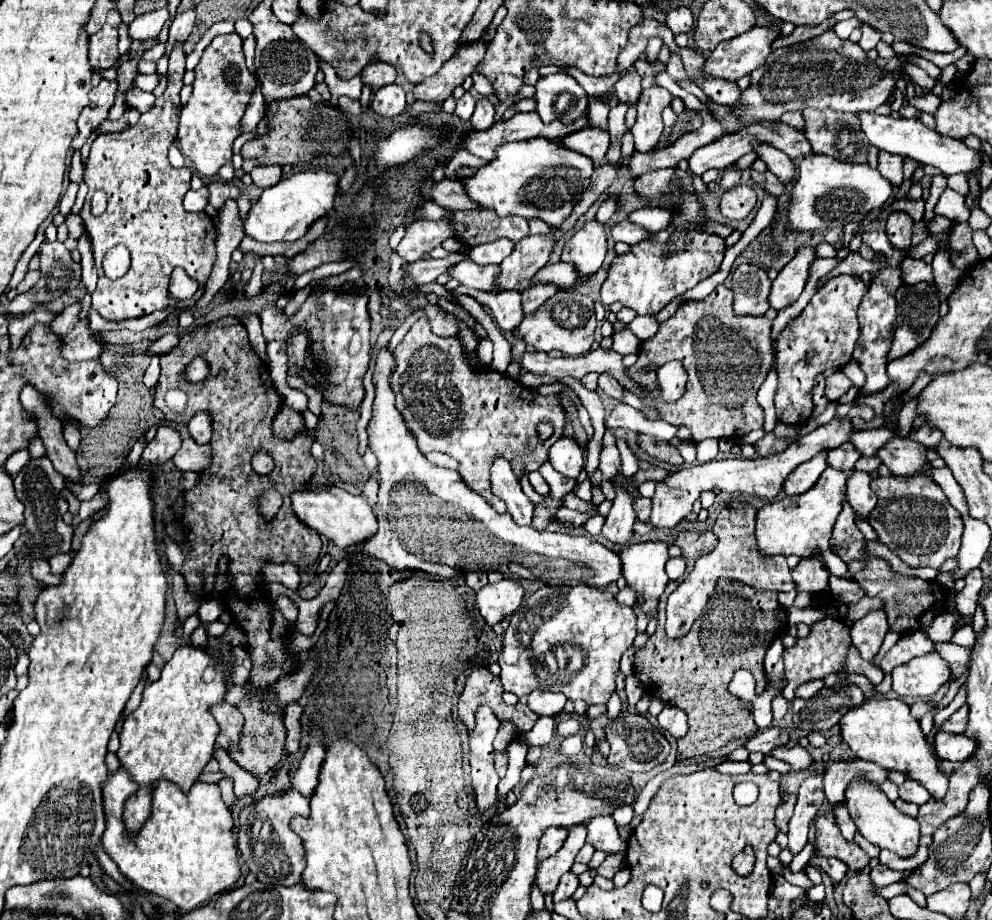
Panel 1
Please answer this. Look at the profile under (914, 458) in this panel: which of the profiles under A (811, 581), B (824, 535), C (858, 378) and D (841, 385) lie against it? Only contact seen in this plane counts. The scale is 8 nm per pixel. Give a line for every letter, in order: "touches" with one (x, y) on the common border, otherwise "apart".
A: apart
B: apart
C: apart
D: apart

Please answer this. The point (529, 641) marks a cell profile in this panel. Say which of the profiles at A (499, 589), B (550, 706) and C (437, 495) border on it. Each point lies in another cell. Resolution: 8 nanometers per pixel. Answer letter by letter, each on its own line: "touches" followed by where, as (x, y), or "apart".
A: touches (517, 608)
B: touches (549, 690)
C: touches (577, 584)

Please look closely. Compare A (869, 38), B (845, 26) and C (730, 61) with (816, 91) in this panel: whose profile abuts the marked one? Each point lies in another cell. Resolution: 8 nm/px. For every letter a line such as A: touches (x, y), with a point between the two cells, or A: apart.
A: touches (862, 47)
B: touches (838, 36)
C: touches (762, 63)

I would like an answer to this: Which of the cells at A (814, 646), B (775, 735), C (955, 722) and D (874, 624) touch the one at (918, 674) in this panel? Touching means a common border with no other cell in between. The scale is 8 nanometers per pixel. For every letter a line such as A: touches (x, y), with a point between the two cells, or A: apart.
A: apart
B: apart
C: apart
D: apart

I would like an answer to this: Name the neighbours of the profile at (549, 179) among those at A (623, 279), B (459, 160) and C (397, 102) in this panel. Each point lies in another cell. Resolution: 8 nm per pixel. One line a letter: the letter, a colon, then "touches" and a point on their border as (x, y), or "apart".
A: apart
B: touches (482, 165)
C: apart

